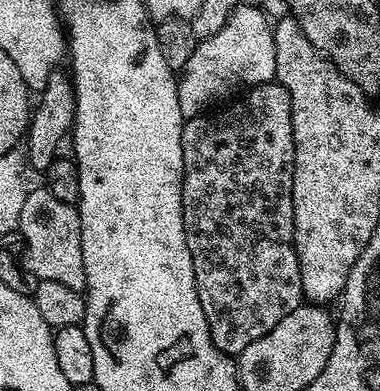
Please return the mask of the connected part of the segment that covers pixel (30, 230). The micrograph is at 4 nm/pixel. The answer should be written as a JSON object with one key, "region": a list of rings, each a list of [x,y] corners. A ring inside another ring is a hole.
{"region":[[[31,189],[24,200],[24,208],[20,208],[17,233],[26,241],[28,272],[32,272],[39,282],[54,280],[56,284],[64,284],[64,288],[85,291],[86,273],[77,205],[56,200],[48,189]]]}

